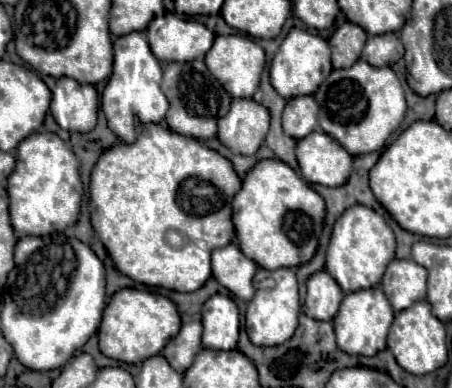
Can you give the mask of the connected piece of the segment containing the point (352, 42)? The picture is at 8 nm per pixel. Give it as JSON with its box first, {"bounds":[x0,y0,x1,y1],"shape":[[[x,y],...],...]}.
{"bounds":[330,22,368,68],"shape":[[[344,22],[340,28],[336,28],[336,32],[330,38],[332,66],[334,68],[352,66],[360,58],[366,38],[368,38],[366,32],[352,22]]]}

